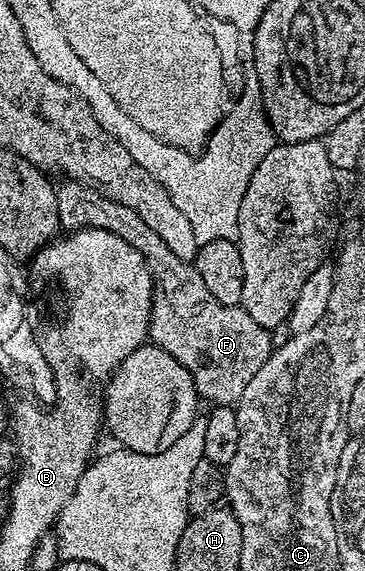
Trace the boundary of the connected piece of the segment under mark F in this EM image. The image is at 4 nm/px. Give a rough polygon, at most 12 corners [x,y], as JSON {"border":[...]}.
{"border":[[71,180],[61,228],[102,229],[145,257],[148,340],[214,406],[267,363],[270,330],[204,305],[192,264],[131,207]]}

